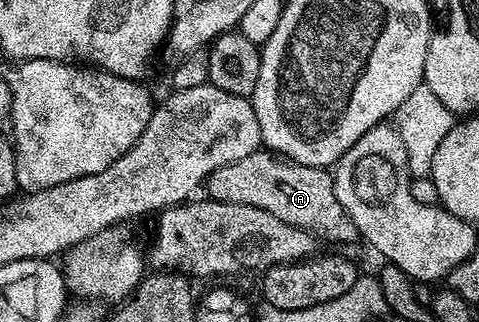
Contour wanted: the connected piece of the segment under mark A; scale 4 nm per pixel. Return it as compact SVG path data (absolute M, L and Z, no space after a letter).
M267 148L250 152L250 156L242 156L242 160L234 160L234 164L210 172L206 179L207 190L211 201L262 208L262 212L270 212L270 216L278 216L278 220L286 220L286 224L310 232L317 240L352 242L358 238L346 208L342 208L334 192L334 177L325 167L290 162Z

